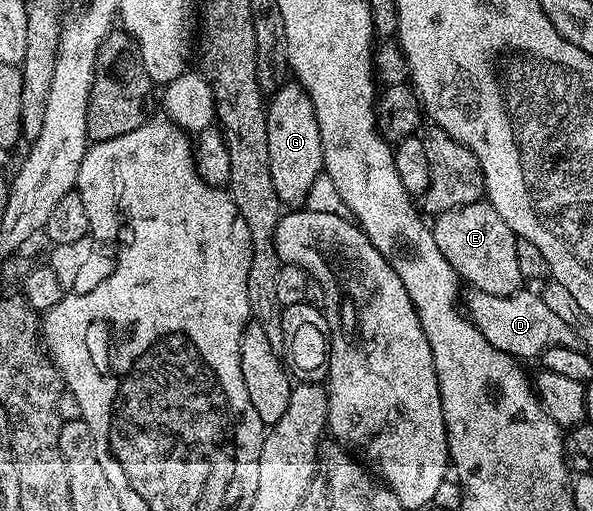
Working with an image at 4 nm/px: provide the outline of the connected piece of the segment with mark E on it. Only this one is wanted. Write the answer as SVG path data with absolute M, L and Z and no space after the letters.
M481 201L474 205L466 205L462 209L450 209L435 216L431 224L432 236L438 249L442 251L442 257L456 270L469 288L481 291L487 295L515 295L521 290L525 282L522 273L518 269L518 249L516 248L517 235L512 232L510 225L498 217L498 213L492 208L492 204Z

